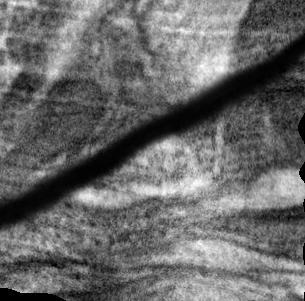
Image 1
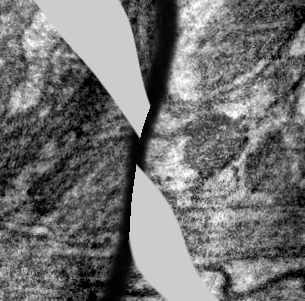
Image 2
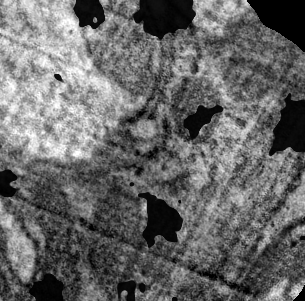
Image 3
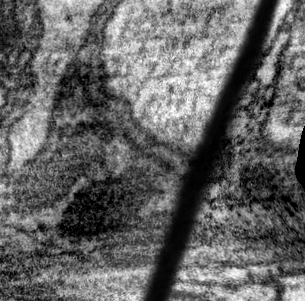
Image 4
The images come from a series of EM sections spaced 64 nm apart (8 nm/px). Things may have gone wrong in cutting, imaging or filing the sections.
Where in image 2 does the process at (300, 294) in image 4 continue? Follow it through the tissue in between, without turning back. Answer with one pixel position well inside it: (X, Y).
(246, 277)

